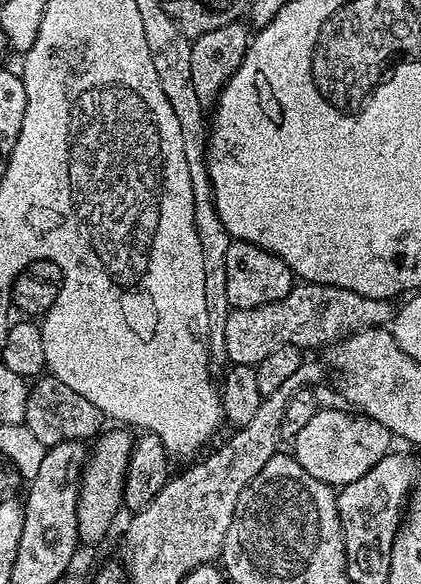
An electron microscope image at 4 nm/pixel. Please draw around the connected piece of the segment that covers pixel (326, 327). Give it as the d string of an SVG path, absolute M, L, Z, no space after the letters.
M315 282L296 284L290 289L288 296L275 302L247 310L231 309L228 320L224 324L226 356L233 364L257 367L258 362L264 360L264 356L268 356L270 352L276 352L284 346L297 346L299 350L306 352L309 351L309 346L326 348L340 339L346 338L347 335L354 334L357 330L367 330L370 326L389 327L394 321L395 313L395 303L385 298L361 298L359 294L351 290Z

